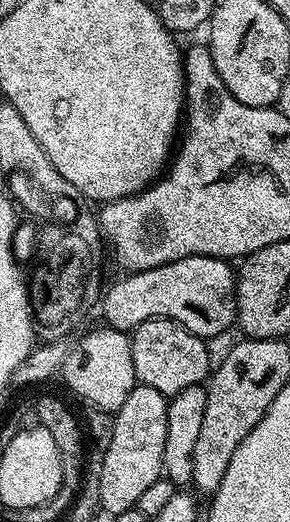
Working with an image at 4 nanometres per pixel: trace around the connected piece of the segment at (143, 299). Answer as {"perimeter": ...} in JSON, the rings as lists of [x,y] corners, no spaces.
{"perimeter":[[[208,255],[185,257],[153,269],[124,274],[119,277],[123,279],[102,292],[102,322],[118,331],[130,333],[137,325],[150,319],[172,319],[189,329],[189,333],[209,340],[217,334],[230,332],[236,322],[236,274],[236,268],[228,260]]]}

